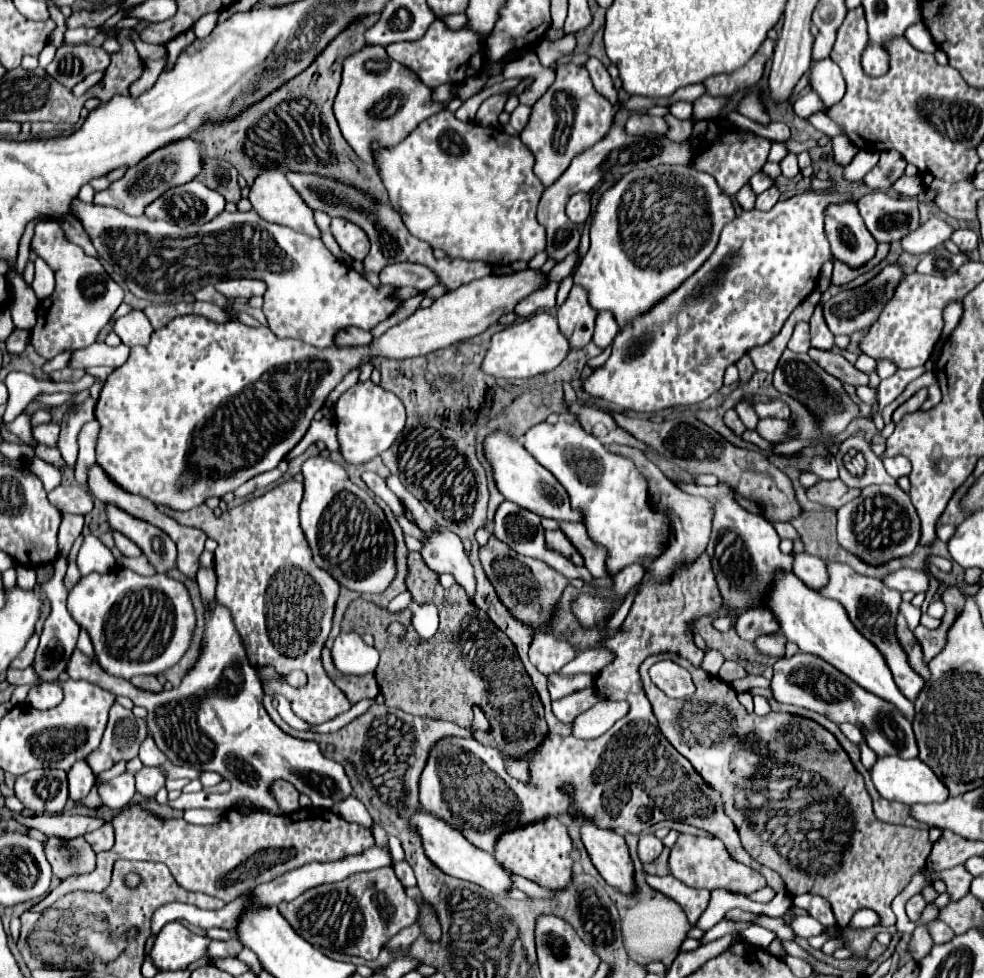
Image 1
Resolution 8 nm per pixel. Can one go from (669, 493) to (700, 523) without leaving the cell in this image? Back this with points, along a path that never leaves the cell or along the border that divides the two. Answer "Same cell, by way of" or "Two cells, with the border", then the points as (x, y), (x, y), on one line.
Same cell, by way of (686, 508)

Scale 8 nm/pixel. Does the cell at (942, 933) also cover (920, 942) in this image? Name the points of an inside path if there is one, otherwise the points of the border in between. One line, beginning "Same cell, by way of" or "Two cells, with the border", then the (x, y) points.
Two cells, with the border (924, 926), (925, 929), (928, 929), (929, 935), (931, 936), (931, 939), (933, 940), (933, 943), (935, 945)

